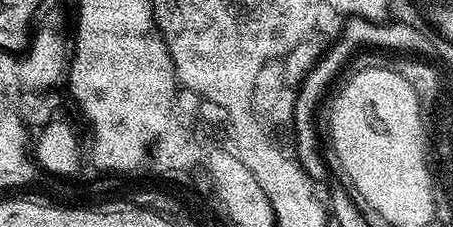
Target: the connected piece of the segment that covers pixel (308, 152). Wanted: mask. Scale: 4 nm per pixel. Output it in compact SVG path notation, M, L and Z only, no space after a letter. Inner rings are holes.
M350 18L340 27L339 33L331 46L322 55L321 59L314 65L314 68L304 78L301 89L298 92L294 106L293 127L296 130L295 158L302 169L313 180L319 180L325 174L325 162L321 159L321 150L317 147L317 130L313 127L313 113L317 110L317 101L321 93L329 86L329 81L341 70L341 65L356 52L360 46L373 46L377 52L396 52L401 56L428 56L431 52L431 45L421 39L415 32L409 32L399 20L386 20L384 22L372 22L366 18Z

